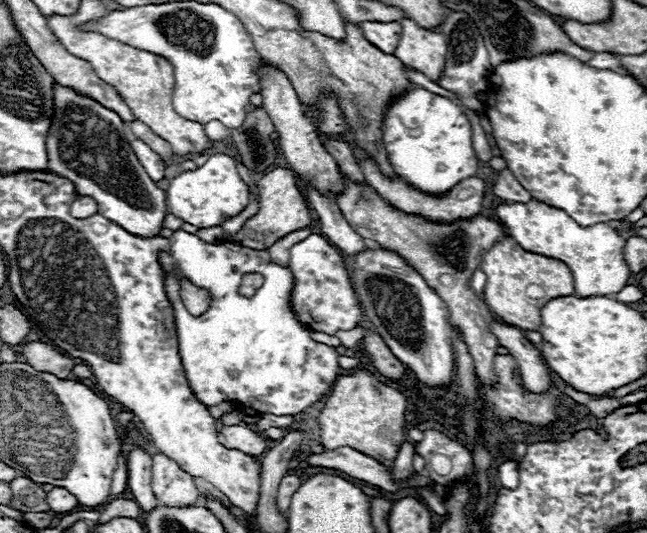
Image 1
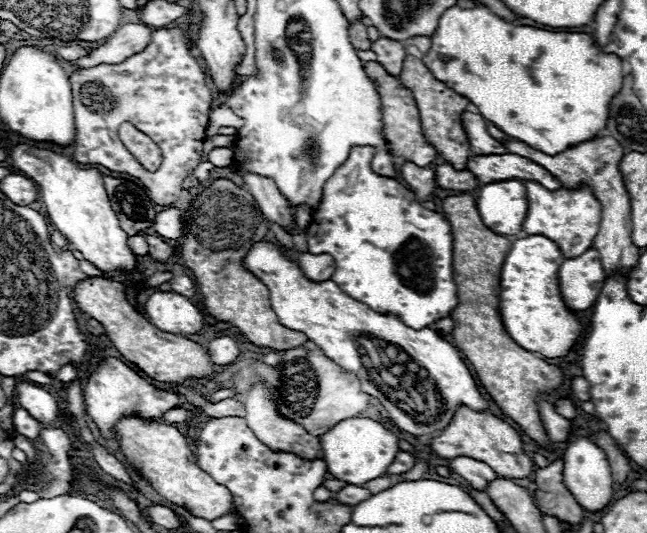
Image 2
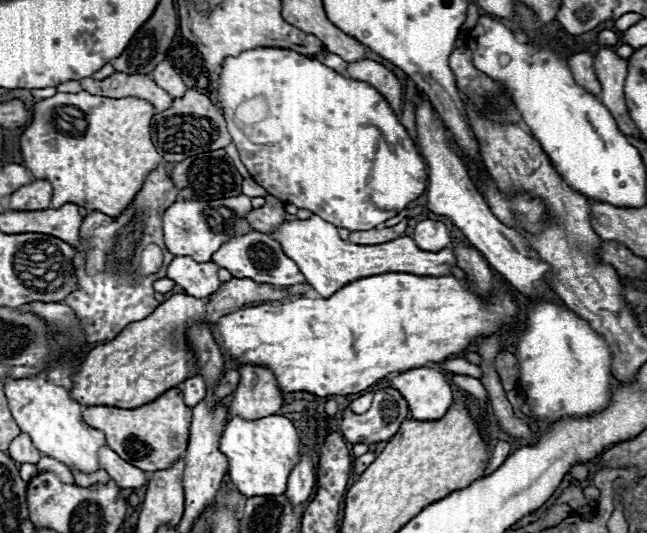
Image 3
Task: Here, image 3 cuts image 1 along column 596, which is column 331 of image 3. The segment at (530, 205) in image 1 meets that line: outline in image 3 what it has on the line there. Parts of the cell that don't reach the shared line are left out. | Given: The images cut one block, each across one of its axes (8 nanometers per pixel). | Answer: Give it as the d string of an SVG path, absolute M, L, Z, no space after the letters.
M312 216L308 220L294 220L284 222L280 228L272 232L272 238L276 238L282 244L284 254L292 258L300 272L306 276L306 282L322 296L328 298L342 286L374 276L384 272L406 272L406 274L418 274L418 276L450 276L452 266L456 266L456 256L452 248L444 248L440 252L424 252L420 250L410 236L402 236L384 244L352 244L340 238L338 228L320 216Z

